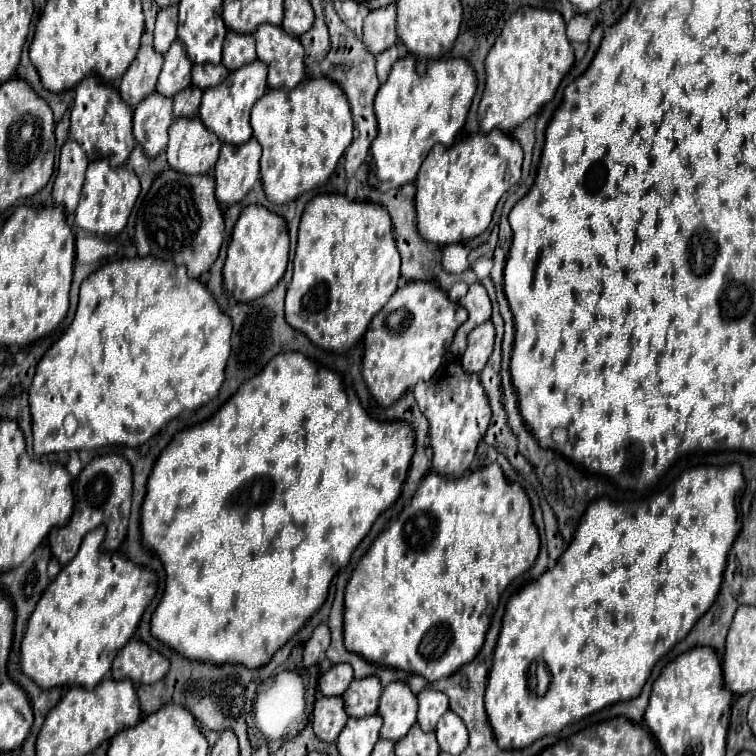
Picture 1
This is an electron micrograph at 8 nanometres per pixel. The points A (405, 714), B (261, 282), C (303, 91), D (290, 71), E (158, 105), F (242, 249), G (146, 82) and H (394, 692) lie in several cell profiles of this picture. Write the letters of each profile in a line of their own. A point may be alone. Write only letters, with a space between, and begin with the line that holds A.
A H
B F
C
D
E
G

